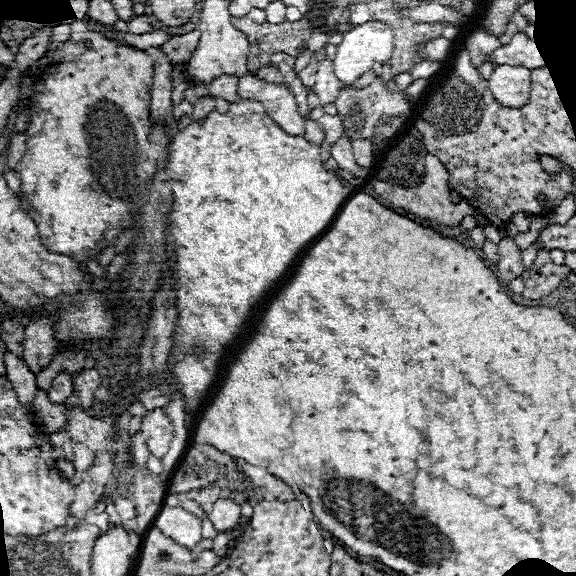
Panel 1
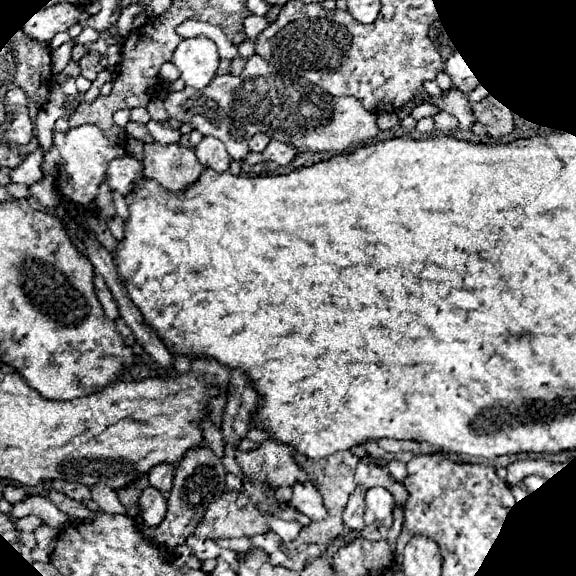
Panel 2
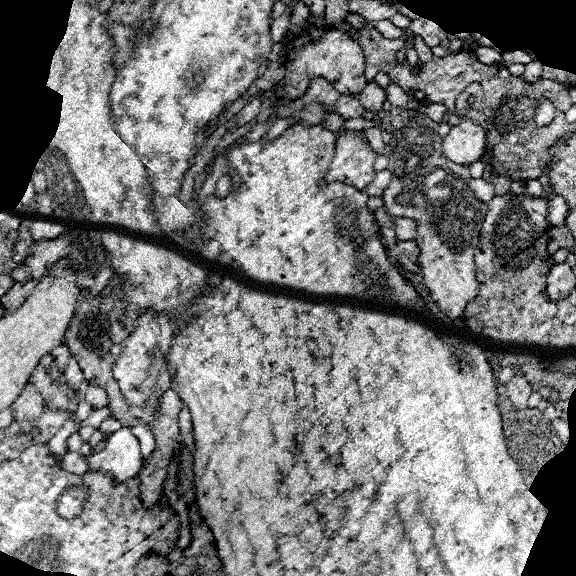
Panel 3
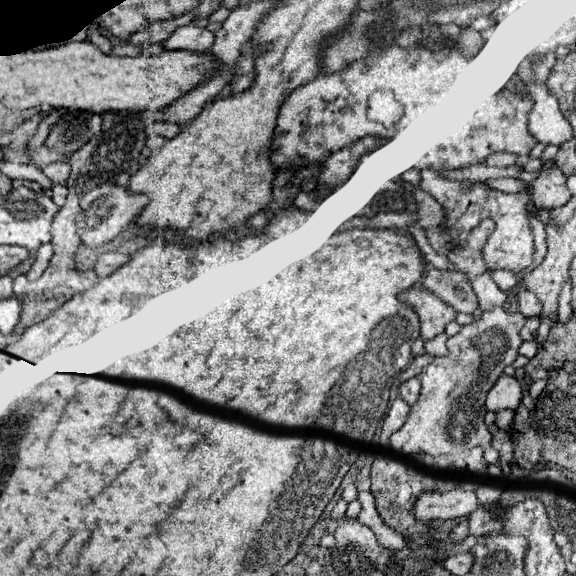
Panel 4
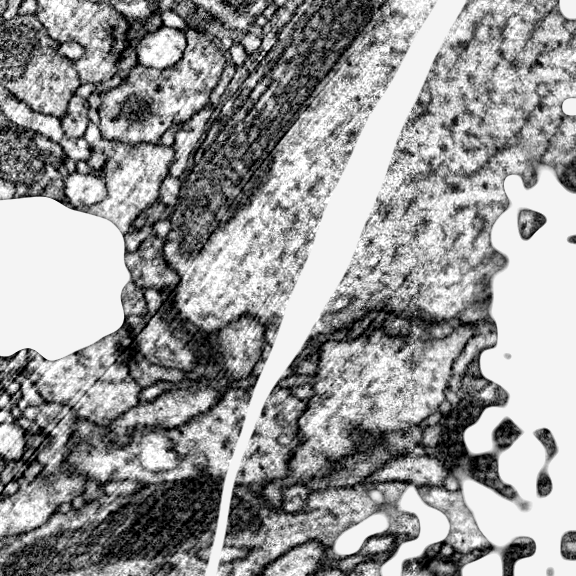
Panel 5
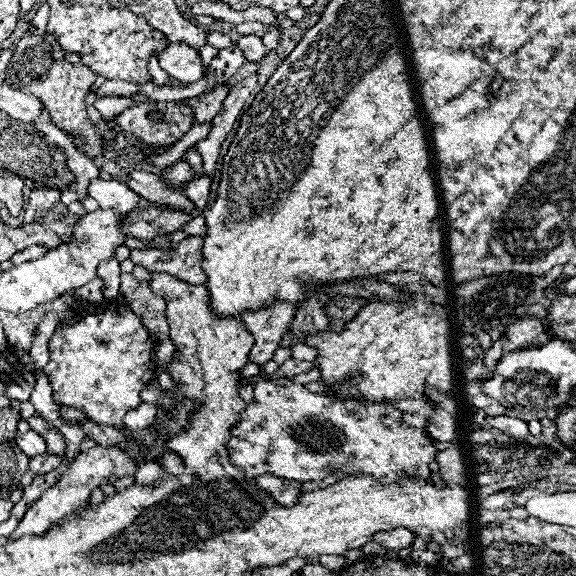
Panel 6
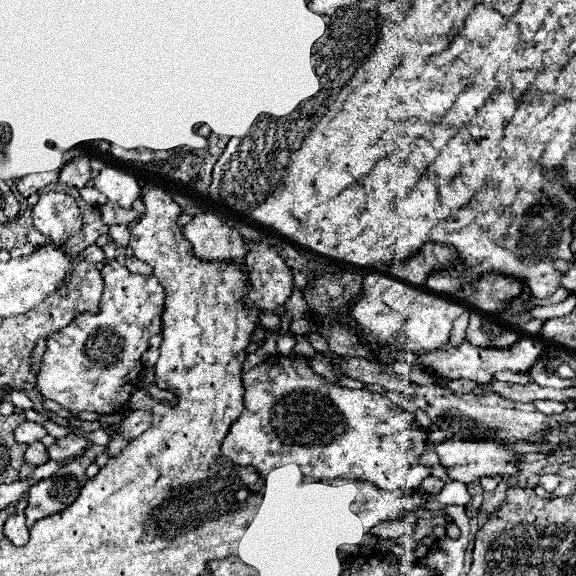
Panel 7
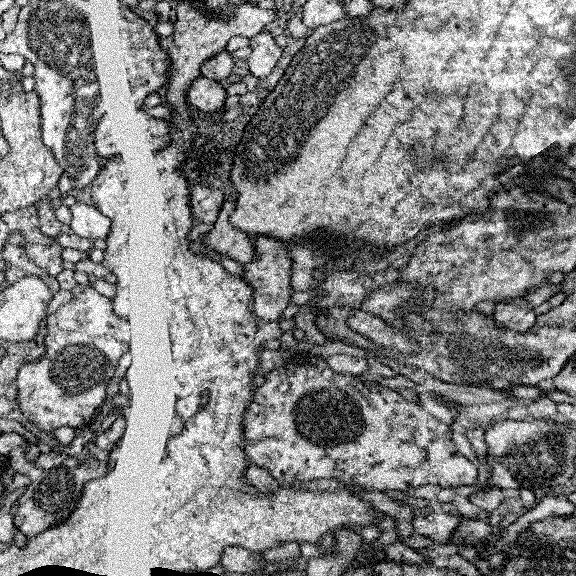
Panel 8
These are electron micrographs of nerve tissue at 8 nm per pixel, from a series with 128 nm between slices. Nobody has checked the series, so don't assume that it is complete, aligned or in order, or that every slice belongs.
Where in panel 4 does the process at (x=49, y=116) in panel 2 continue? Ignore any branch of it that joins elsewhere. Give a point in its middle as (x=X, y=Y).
(x=565, y=312)

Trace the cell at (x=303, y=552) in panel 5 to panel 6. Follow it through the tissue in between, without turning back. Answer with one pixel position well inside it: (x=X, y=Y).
(x=280, y=575)

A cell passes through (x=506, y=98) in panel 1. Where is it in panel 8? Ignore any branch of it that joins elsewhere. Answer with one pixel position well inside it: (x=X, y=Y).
(x=205, y=96)

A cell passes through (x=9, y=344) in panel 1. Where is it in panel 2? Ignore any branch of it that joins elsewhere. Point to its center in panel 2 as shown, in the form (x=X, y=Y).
(x=78, y=492)

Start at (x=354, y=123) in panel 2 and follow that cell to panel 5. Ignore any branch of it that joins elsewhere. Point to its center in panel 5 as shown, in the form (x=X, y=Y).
(x=133, y=174)

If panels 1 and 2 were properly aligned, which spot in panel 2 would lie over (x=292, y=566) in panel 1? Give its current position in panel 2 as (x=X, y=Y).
(x=462, y=498)

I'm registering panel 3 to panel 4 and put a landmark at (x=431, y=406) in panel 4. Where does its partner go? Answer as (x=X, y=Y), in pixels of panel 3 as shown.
(x=430, y=223)

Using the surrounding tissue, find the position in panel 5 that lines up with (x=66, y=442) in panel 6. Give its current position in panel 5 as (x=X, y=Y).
(x=41, y=435)

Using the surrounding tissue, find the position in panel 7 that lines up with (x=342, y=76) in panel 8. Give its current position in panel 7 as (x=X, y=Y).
(x=338, y=78)

